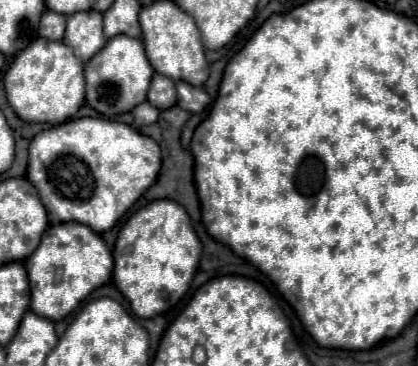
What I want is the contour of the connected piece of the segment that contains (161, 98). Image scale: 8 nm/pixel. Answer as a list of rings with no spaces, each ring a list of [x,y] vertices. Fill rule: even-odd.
[[[155,73],[151,81],[151,89],[147,93],[147,101],[157,109],[169,109],[175,105],[175,83],[169,77]]]

